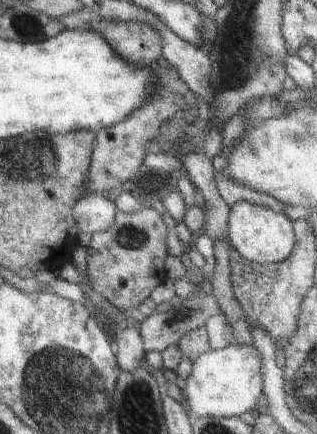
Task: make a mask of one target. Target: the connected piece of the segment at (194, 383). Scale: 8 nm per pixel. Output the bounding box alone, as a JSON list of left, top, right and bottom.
[183,344,263,418]

